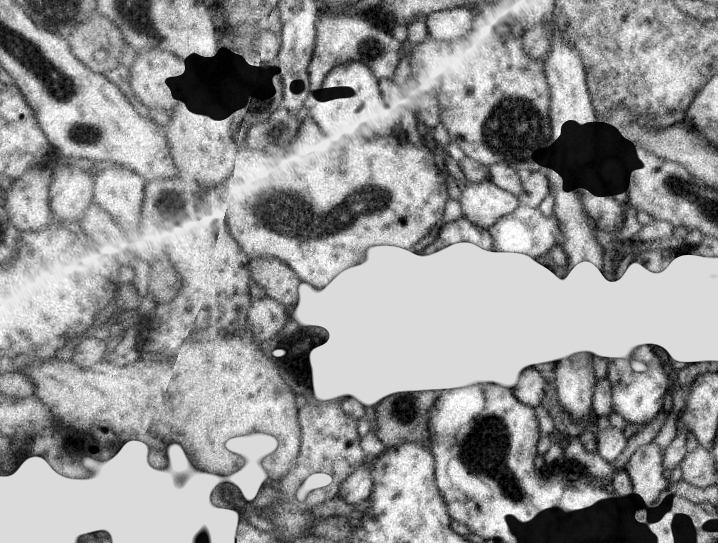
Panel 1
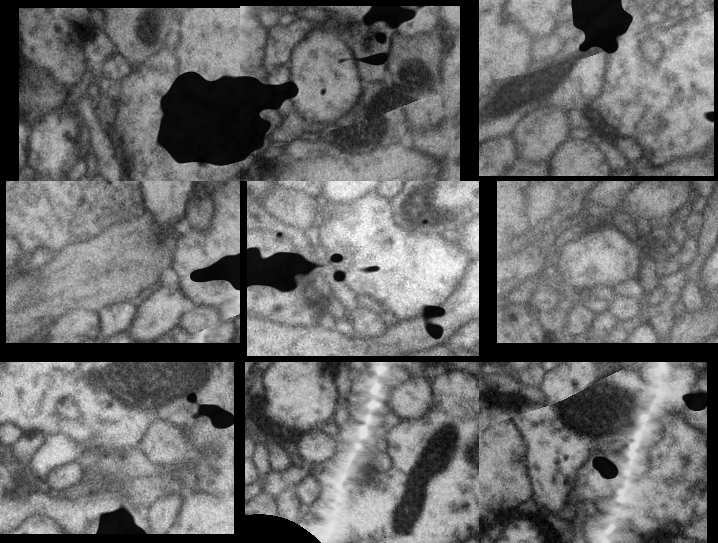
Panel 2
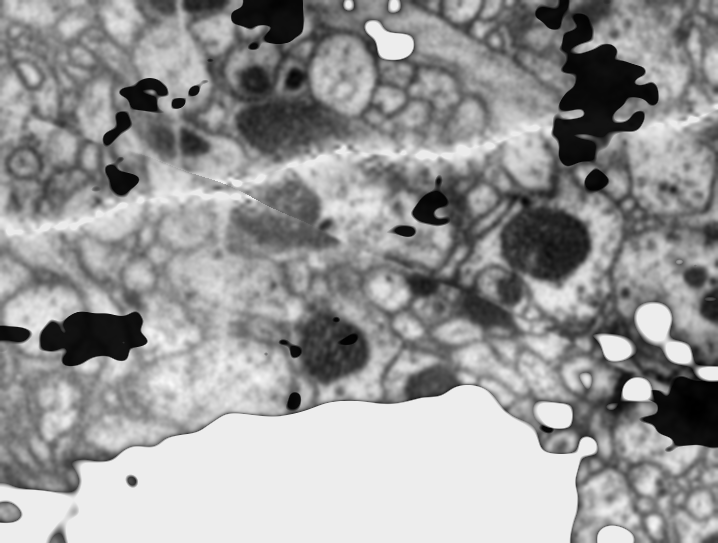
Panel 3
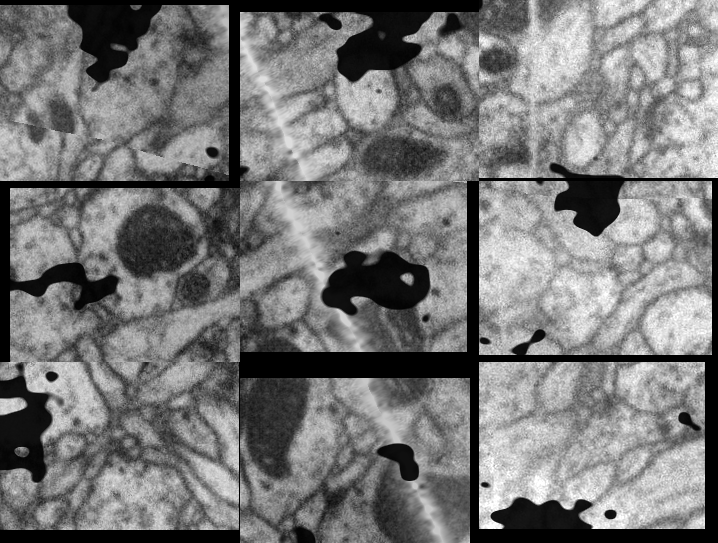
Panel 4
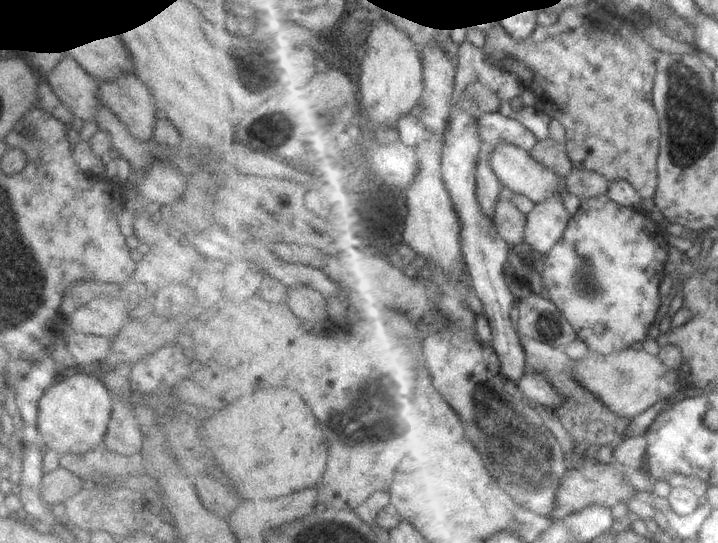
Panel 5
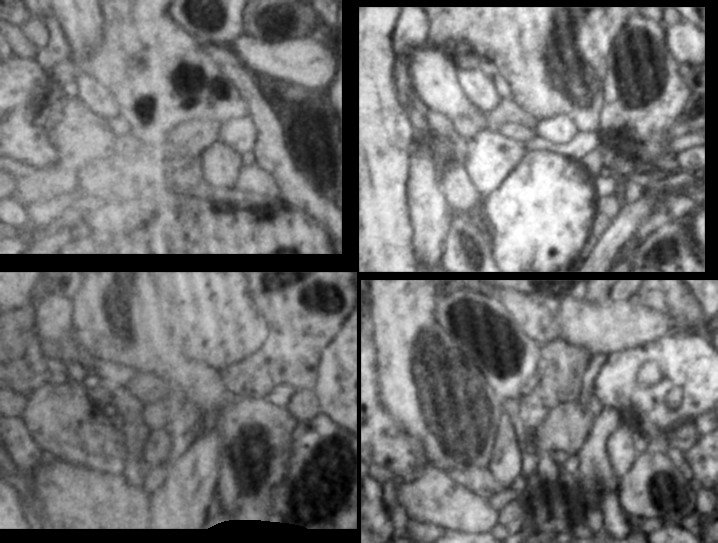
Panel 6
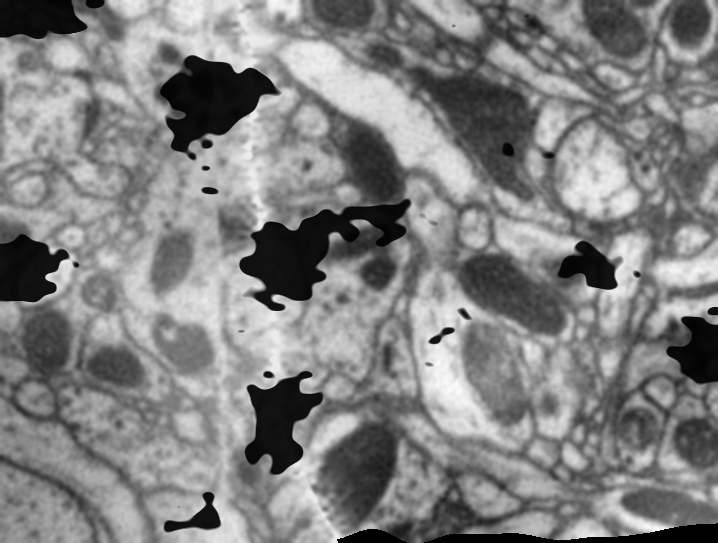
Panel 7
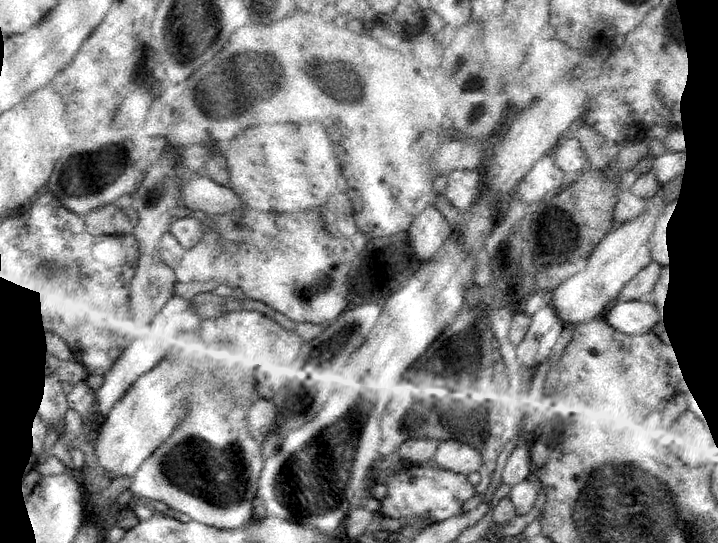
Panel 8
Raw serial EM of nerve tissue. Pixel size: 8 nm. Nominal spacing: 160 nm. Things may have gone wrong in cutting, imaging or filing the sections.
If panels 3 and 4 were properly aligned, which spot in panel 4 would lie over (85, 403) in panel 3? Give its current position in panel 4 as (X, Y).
(633, 391)

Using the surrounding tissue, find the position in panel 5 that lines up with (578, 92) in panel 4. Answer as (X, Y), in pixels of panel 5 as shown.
(185, 165)

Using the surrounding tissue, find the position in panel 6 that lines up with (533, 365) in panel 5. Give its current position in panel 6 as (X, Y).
(472, 305)

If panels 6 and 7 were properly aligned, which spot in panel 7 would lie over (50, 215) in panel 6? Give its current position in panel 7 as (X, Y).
(106, 226)

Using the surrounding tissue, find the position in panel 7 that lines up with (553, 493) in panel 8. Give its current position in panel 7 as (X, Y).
(603, 40)

